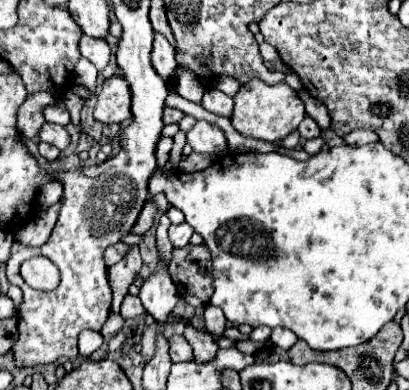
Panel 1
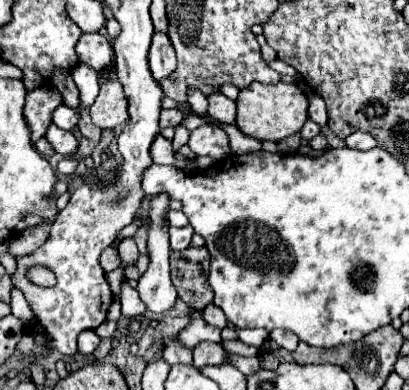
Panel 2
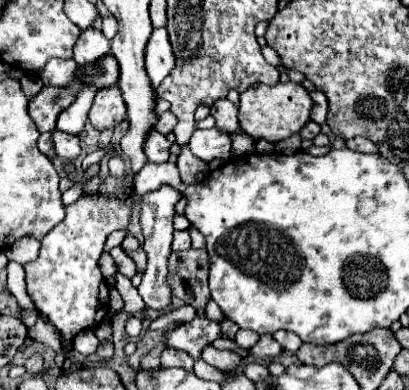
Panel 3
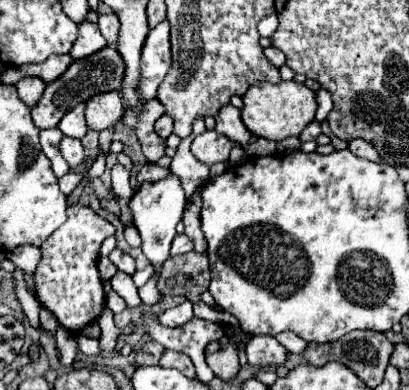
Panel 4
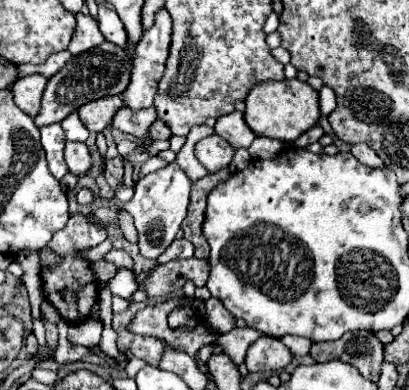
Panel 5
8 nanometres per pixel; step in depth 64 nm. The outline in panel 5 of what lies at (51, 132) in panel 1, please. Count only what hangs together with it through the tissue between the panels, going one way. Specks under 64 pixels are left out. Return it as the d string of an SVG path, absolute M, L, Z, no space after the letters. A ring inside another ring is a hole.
M66 142L64 148L64 158L70 168L70 174L82 178L92 170L92 154L88 152L86 144L76 144L76 142Z

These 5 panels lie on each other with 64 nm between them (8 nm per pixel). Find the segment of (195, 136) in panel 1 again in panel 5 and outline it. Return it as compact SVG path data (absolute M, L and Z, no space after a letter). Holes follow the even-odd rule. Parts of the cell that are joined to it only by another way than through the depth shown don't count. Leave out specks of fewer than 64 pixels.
M214 134L196 144L196 158L212 174L212 172L218 172L218 170L230 166L232 158L234 158L234 150L224 138Z

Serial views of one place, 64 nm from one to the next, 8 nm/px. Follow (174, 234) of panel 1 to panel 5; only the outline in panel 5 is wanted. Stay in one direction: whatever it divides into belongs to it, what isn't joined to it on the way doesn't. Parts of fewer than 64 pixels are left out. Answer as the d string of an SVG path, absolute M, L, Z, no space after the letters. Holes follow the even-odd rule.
M182 238L182 240L174 240L166 250L164 254L158 258L158 264L166 264L166 262L172 262L172 260L188 260L194 256L194 246Z

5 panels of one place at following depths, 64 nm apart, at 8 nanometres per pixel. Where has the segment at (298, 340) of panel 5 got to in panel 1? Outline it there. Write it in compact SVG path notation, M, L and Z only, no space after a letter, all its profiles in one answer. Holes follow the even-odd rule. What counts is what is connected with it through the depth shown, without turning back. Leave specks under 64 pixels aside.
M274 328L270 340L272 340L276 346L284 348L284 350L290 350L290 348L298 342L298 338L296 338L292 332L288 332L286 328Z

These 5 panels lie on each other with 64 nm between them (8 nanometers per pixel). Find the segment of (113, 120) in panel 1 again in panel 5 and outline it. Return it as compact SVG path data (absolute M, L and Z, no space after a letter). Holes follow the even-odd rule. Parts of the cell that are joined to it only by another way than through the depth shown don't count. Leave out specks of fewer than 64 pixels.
M108 96L104 100L92 100L88 104L84 104L84 108L78 110L82 124L90 130L90 132L102 132L104 128L110 126L114 112L122 106L120 96Z

